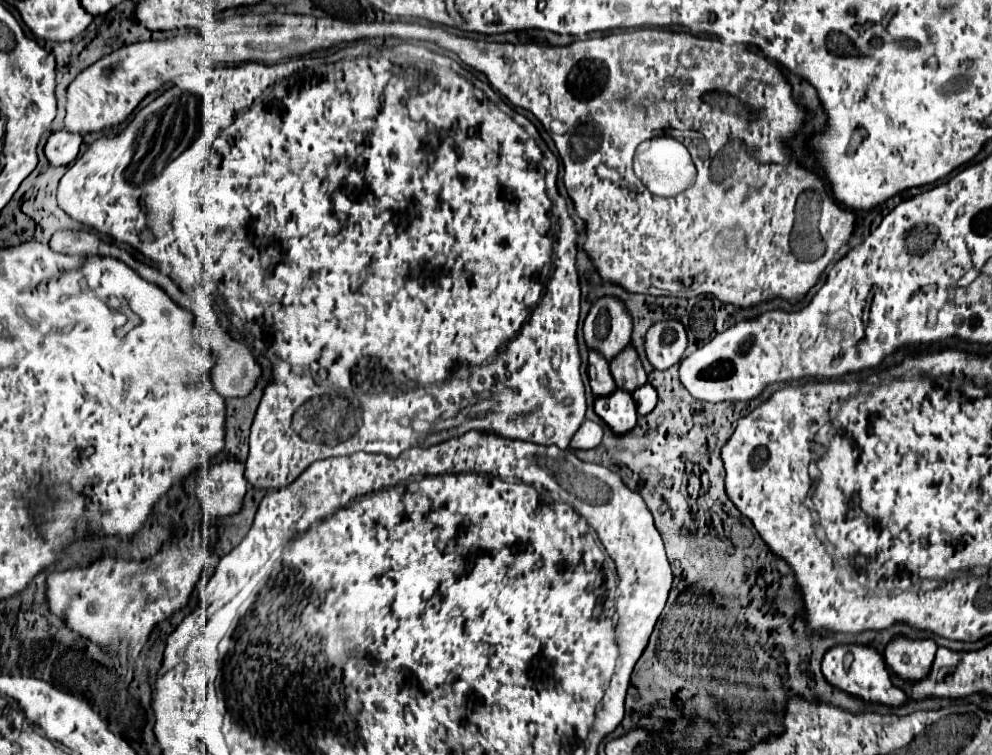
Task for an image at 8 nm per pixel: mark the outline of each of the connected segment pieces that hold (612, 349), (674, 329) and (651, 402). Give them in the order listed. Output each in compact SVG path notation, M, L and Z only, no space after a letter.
M599 298L585 318L583 338L589 350L599 350L609 360L629 344L631 328L631 316L621 300Z
M665 320L653 324L645 334L645 354L653 368L667 370L681 362L687 346L687 332L681 322Z
M649 384L637 388L637 390L633 392L633 398L635 398L635 404L637 404L637 412L639 412L641 416L649 414L649 412L655 408L655 404L657 404L657 392L655 392L655 388L649 386Z

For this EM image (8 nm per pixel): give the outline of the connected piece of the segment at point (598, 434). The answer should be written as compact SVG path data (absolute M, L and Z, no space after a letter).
M585 420L583 426L577 430L577 434L573 436L571 448L573 450L591 450L591 448L595 448L595 446L601 444L601 438L603 438L601 424Z

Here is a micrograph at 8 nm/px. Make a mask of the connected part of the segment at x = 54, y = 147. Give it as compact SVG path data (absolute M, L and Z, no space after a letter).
M61 130L61 132L55 132L49 136L43 152L51 166L65 166L77 158L79 146L81 146L79 134L69 134L69 132Z

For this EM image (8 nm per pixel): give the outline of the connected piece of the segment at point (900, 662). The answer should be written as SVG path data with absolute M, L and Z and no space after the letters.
M899 636L887 646L885 664L899 678L919 682L931 672L935 652L937 646L933 640L905 640Z

